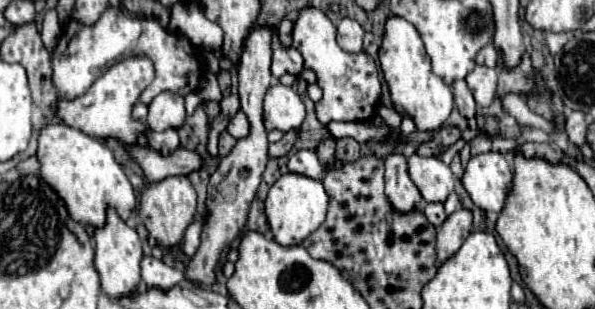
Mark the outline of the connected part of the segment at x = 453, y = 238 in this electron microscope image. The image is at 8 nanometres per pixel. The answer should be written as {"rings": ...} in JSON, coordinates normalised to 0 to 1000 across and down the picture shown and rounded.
{"rings":[[[768,673],[734,744],[734,841],[748,848],[758,835],[775,790],[782,783],[785,757],[792,757],[792,686],[782,673]]]}

